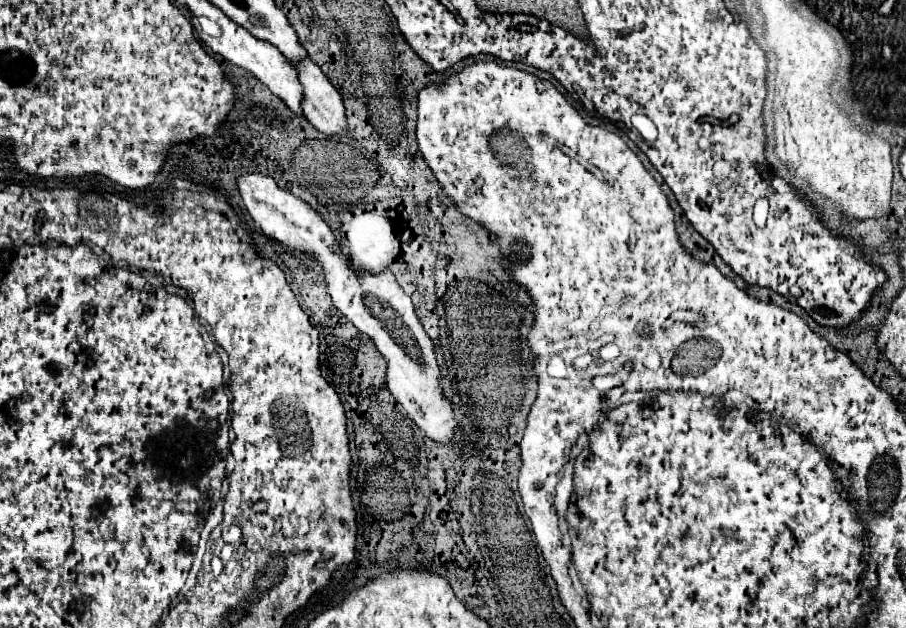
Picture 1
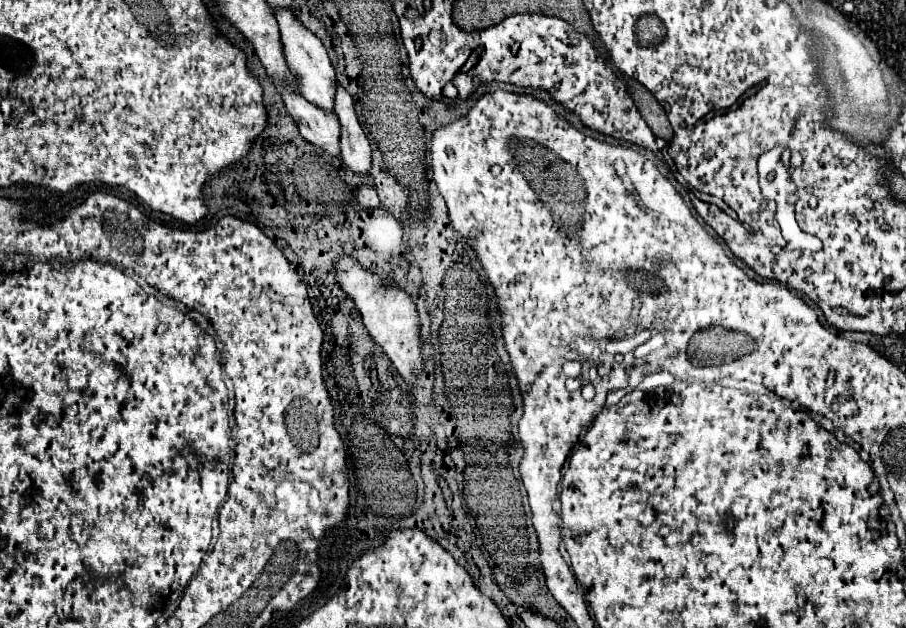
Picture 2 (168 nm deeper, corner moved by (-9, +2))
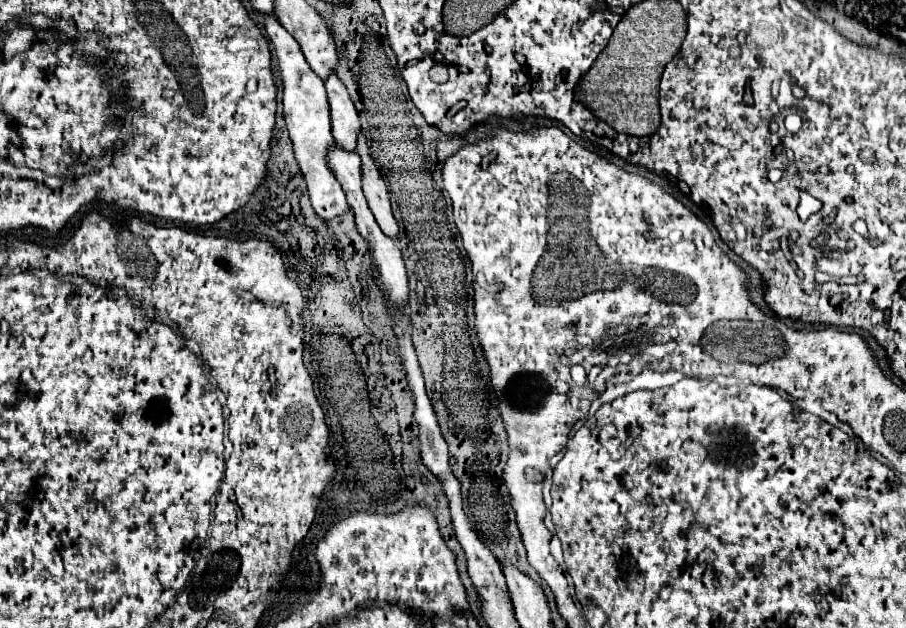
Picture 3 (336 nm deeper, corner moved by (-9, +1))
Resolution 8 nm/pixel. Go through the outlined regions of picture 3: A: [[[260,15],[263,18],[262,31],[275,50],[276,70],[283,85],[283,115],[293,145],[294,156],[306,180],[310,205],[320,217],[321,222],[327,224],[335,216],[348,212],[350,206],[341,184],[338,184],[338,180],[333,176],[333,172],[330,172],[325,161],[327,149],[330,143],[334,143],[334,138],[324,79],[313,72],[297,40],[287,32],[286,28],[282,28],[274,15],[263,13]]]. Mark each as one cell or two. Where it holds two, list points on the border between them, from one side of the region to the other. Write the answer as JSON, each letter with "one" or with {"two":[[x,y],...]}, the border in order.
{"A":"one"}

